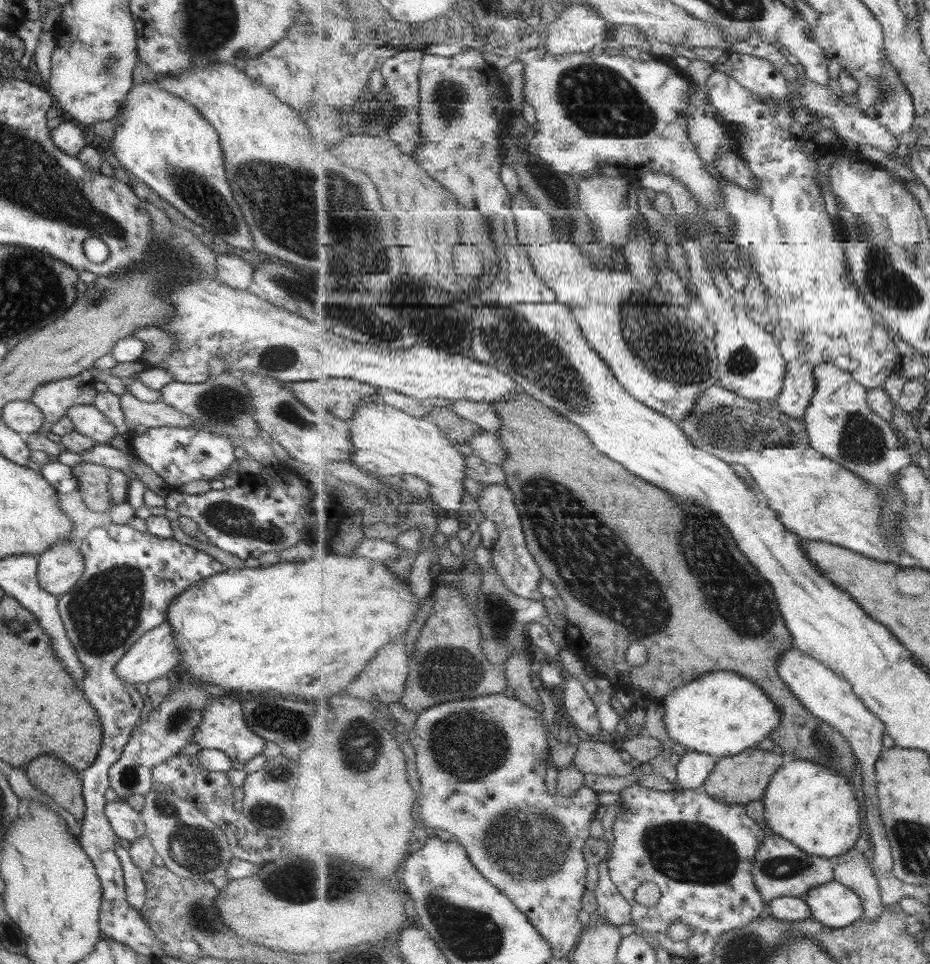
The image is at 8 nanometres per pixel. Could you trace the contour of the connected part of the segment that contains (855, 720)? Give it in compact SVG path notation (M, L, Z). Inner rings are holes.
M795 646L781 655L778 671L781 678L807 707L807 710L834 726L850 742L855 756L859 760L860 768L863 768L863 772L865 772L863 790L869 798L867 804L869 804L869 808L877 808L878 790L875 770L876 762L884 749L881 742L886 733L886 724L854 693L854 686L845 677Z

